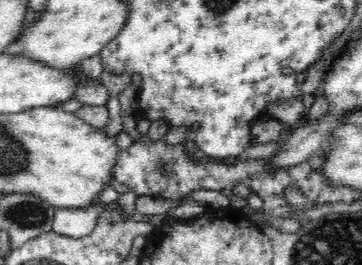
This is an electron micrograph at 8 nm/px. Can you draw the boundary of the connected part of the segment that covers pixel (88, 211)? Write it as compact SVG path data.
M101 203L103 206L86 206L81 208L56 208L52 223L52 230L55 233L69 237L83 237L89 235L96 226L98 215L105 210L107 203Z

